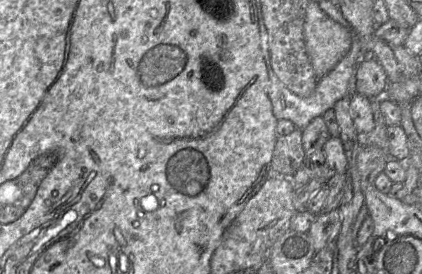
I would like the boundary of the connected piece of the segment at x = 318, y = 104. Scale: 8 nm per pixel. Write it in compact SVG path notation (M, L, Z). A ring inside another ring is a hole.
M356 34L353 35L349 52L327 75L317 80L314 92L307 98L301 98L287 89L274 73L270 60L265 63L269 76L268 96L272 104L272 111L275 118L278 121L287 119L294 123L297 129L303 130L314 118L322 117L327 110L333 109L336 102L347 96L357 94L355 93L355 79L357 69L362 63L361 41Z

